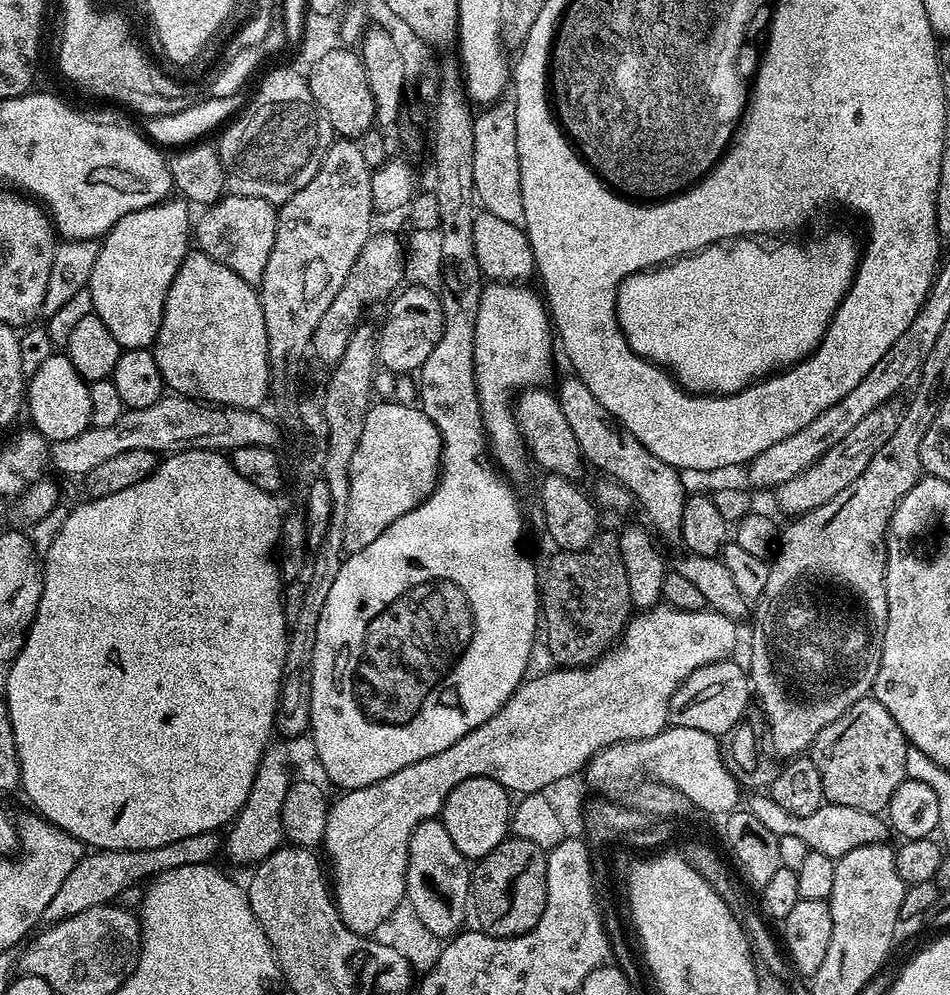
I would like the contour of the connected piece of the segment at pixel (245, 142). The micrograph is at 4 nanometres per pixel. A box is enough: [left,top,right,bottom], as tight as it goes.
[218,68,334,206]

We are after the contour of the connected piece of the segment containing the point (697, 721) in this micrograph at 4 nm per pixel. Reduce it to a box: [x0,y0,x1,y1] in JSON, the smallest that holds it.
[668,659,750,738]

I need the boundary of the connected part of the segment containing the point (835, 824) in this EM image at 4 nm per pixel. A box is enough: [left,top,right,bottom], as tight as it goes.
[746,794,890,861]

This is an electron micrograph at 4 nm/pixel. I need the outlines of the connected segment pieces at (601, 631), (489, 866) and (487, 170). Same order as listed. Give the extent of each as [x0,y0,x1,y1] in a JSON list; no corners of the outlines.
[[538,530,634,668],[470,836,548,936],[474,100,523,229]]

